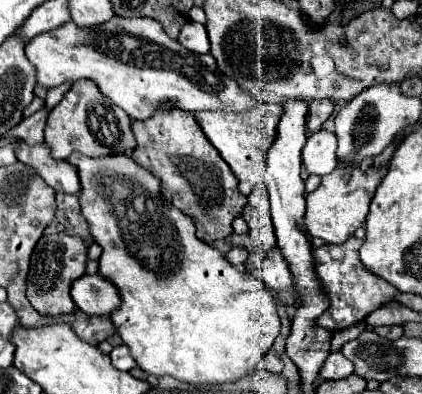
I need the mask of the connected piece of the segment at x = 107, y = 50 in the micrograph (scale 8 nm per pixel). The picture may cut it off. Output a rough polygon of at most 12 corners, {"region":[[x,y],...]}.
{"region":[[147,17],[25,45],[37,83],[93,79],[131,119],[257,99]]}

